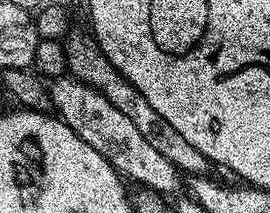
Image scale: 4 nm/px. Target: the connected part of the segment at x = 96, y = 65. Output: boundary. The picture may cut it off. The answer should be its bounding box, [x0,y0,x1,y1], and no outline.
[64,32,211,177]

